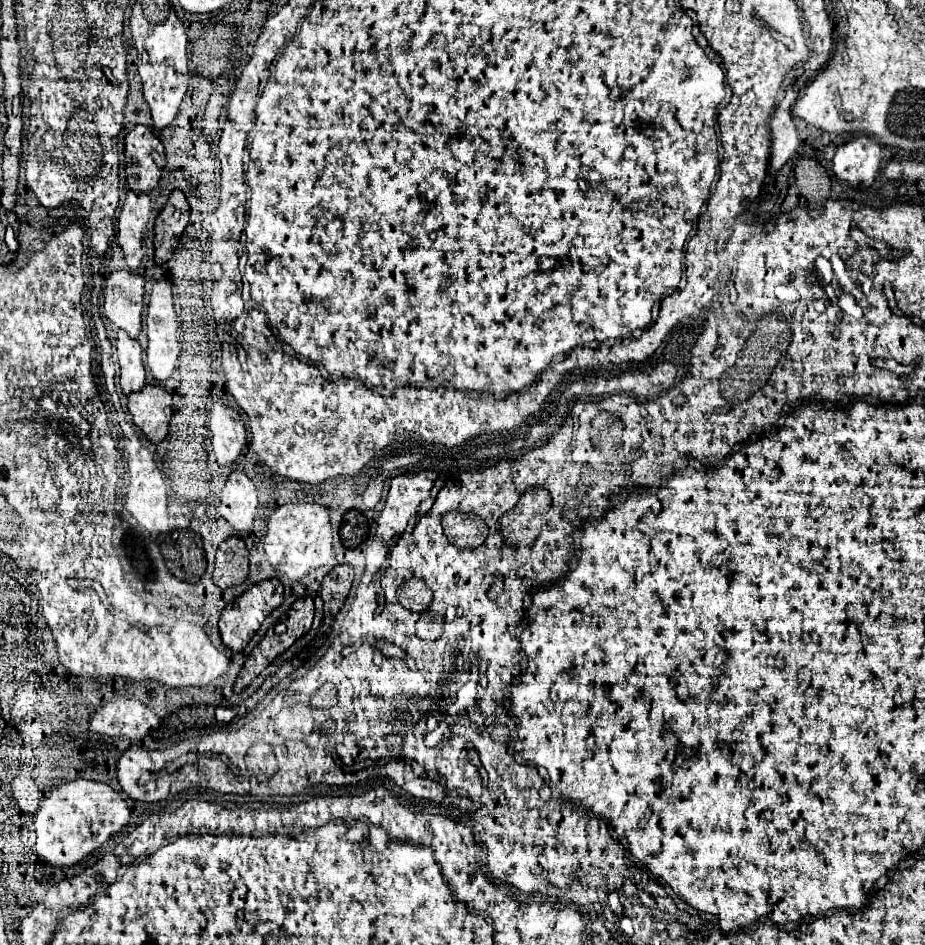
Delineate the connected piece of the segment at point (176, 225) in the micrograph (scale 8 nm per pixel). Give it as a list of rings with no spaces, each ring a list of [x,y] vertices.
[[[174,189],[168,195],[168,201],[154,223],[154,233],[156,233],[154,259],[158,265],[166,263],[172,257],[184,233],[184,227],[188,225],[188,215],[190,215],[190,207],[188,207],[184,193],[180,189]]]

